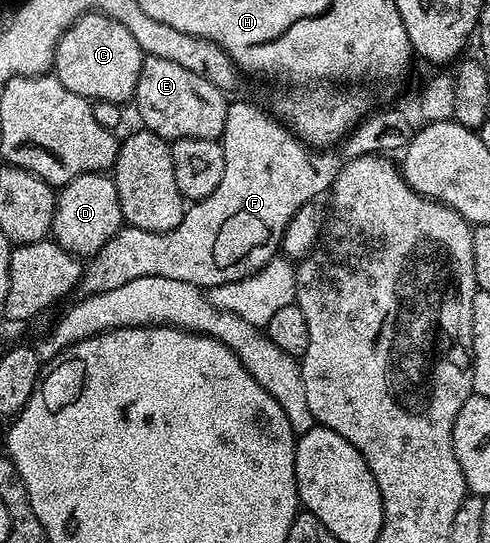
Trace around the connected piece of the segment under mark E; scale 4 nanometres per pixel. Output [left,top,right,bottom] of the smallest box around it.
[133,55,228,141]

